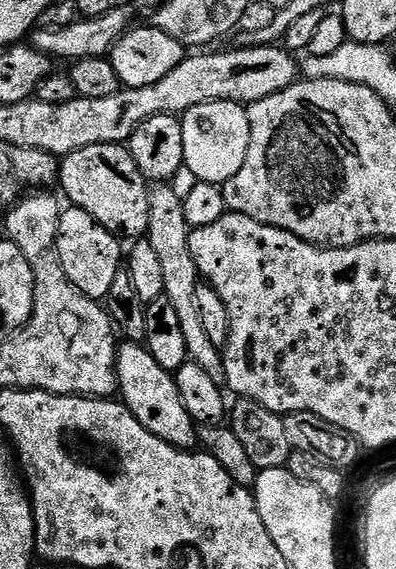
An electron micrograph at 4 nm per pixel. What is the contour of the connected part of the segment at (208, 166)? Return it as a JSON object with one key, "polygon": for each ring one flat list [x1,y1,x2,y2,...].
{"polygon":[[212,101,199,103,191,107,181,117,183,127,183,155,185,169,193,172,197,181,206,181,209,184,224,186,243,167,243,159,247,159,247,147,251,143,251,127,246,106,236,105,234,101]]}

